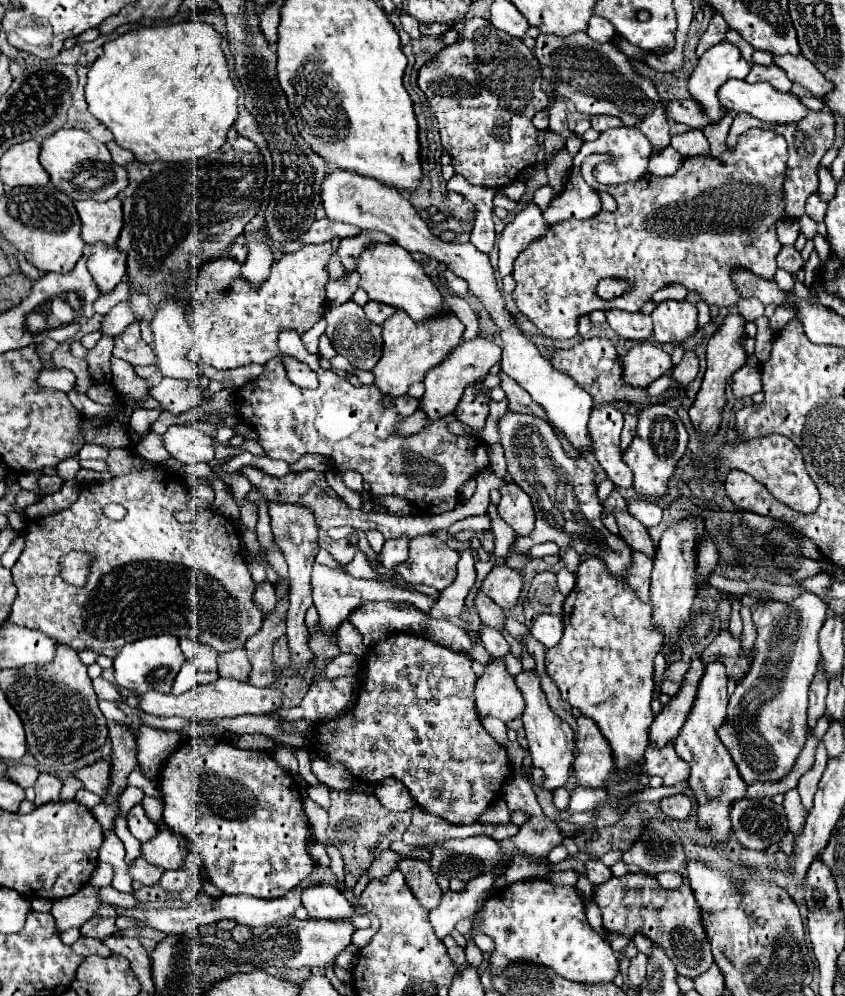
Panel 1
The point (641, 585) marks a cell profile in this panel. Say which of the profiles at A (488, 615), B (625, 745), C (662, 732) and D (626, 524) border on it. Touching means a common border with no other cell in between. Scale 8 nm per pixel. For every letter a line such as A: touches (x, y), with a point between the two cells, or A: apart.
A: apart
B: touches (635, 594)
C: apart
D: touches (643, 554)

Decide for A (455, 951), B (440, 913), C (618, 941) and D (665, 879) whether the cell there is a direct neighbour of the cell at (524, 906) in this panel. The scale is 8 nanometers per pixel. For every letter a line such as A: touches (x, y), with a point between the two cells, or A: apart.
A: apart
B: touches (484, 901)
C: touches (609, 946)
D: apart

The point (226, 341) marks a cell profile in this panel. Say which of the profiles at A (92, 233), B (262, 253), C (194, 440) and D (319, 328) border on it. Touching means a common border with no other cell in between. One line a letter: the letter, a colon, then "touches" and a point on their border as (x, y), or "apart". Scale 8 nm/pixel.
A: apart
B: touches (264, 279)
C: apart
D: touches (313, 325)

